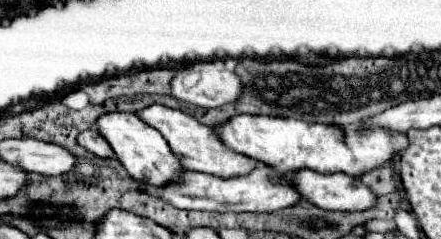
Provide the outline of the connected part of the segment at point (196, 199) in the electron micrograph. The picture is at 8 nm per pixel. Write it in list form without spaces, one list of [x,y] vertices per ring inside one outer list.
[[[255,168],[247,176],[235,176],[229,180],[219,180],[219,176],[207,176],[203,172],[191,172],[187,170],[187,180],[183,184],[173,184],[171,188],[147,188],[145,184],[139,184],[133,180],[143,192],[151,192],[151,196],[159,196],[161,200],[167,200],[175,208],[185,210],[213,210],[213,212],[275,212],[287,206],[293,206],[301,196],[281,184],[269,182],[269,168]]]

